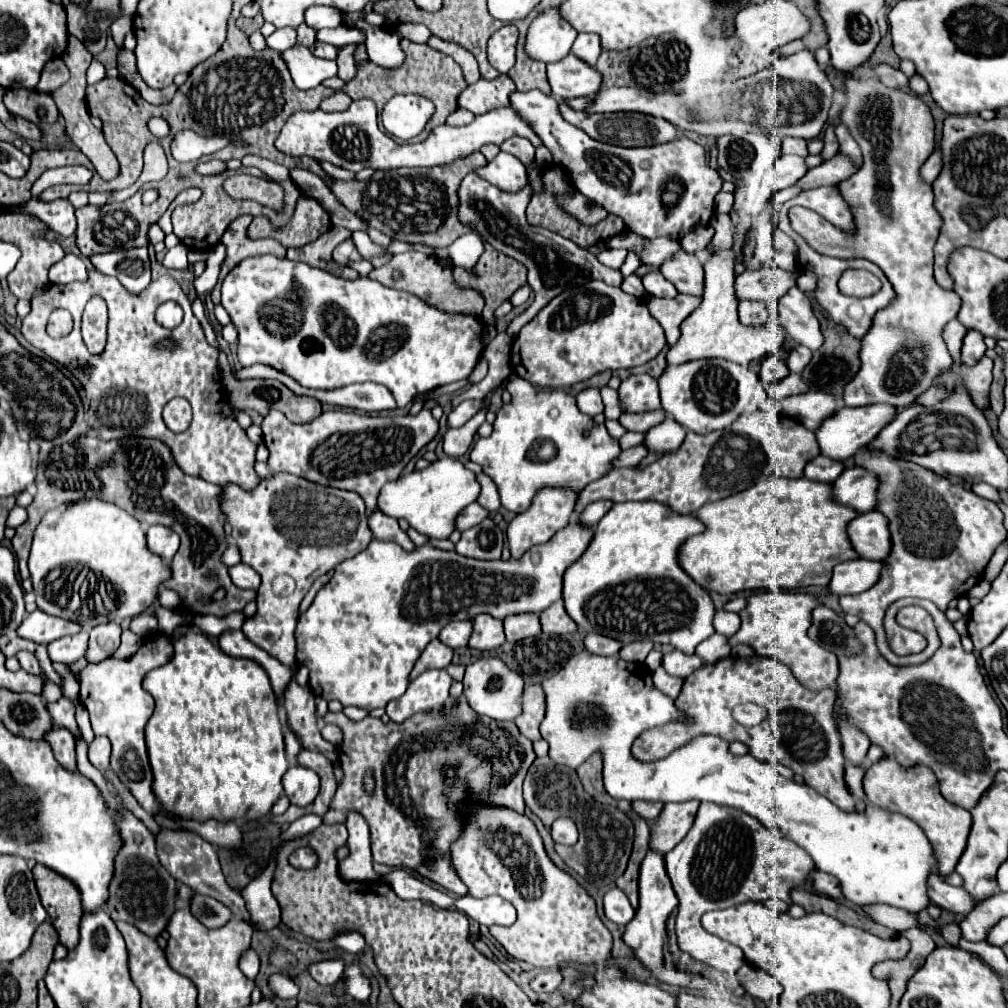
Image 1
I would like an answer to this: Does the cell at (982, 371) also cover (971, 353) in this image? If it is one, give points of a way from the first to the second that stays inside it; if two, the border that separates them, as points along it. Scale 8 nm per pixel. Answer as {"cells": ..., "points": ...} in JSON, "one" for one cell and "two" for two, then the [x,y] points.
{"cells":"two","points":[[961,364],[967,366],[974,366],[976,365],[976,363],[978,363],[978,361],[980,361],[982,357],[985,356]]}

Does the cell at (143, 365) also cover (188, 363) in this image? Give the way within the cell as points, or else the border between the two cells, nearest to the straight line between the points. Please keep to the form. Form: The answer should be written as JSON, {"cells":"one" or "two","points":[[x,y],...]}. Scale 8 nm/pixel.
{"cells":"one","points":[[156,372],[180,358]]}

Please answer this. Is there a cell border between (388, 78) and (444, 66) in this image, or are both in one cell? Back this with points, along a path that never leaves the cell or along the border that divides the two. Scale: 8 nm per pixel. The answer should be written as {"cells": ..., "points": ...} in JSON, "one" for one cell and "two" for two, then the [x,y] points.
{"cells":"one","points":[[414,88],[444,67]]}

